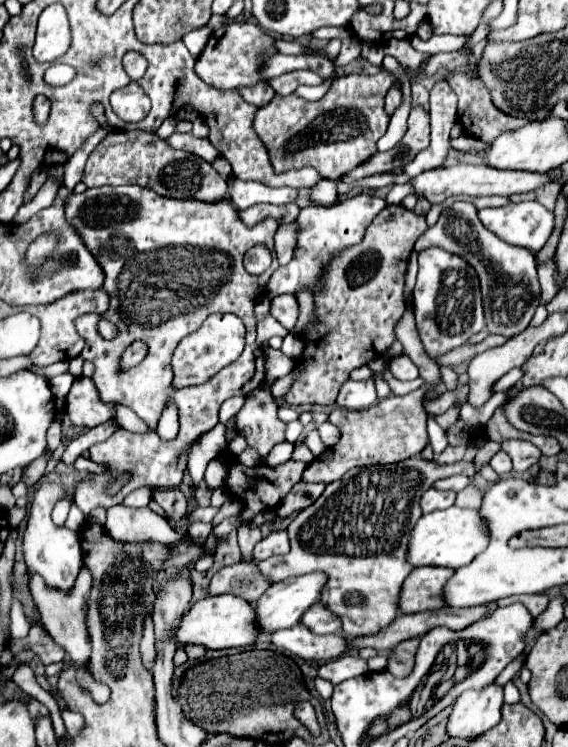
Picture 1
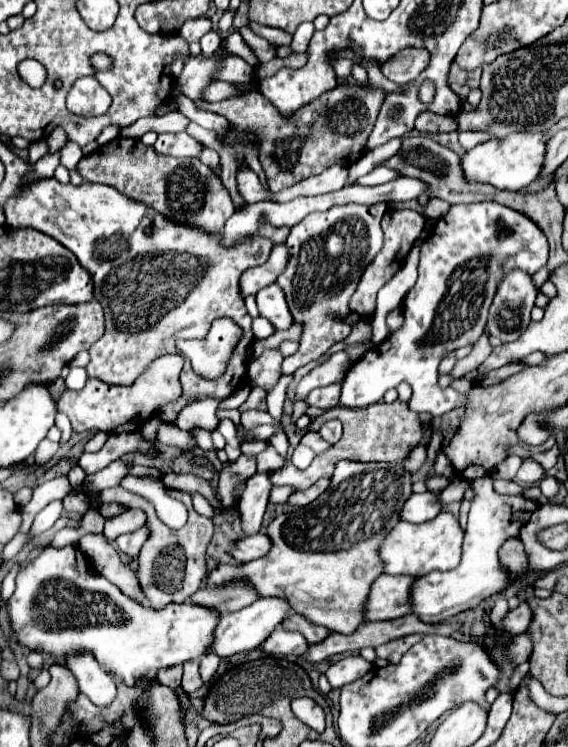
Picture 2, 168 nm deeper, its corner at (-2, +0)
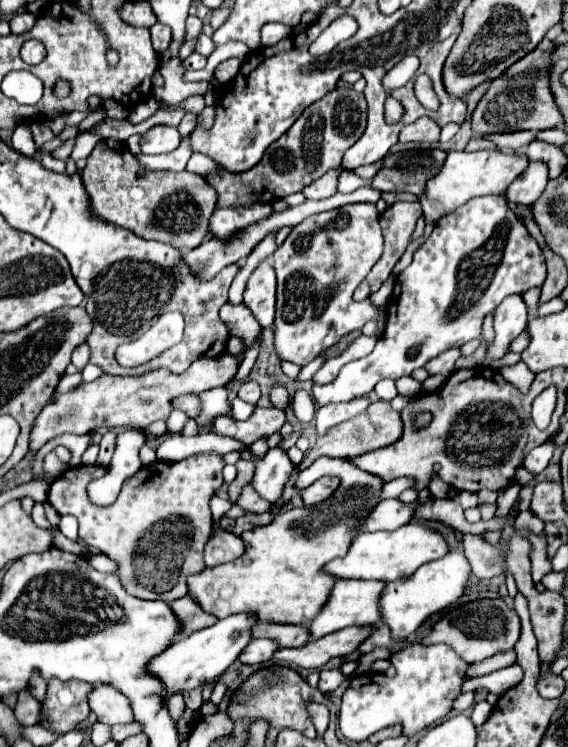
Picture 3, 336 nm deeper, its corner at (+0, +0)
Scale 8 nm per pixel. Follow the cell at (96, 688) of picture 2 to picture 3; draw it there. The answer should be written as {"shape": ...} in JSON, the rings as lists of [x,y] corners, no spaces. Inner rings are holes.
{"shape":[[[97,685],[89,693],[89,705],[91,711],[97,715],[97,719],[105,725],[133,723],[133,709],[129,705],[129,699],[117,689],[113,689],[111,693],[107,685]]]}

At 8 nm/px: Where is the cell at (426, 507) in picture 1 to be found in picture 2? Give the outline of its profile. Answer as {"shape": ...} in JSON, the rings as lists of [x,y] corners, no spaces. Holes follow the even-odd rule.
{"shape":[[[425,491],[425,493],[409,497],[409,501],[401,509],[401,519],[409,523],[423,523],[433,519],[441,509],[443,505],[439,501],[439,495]]]}

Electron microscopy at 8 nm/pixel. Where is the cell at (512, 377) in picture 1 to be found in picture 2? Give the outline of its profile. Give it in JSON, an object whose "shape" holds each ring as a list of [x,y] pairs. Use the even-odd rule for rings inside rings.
{"shape":[[[495,201],[453,205],[449,213],[441,217],[437,225],[433,225],[431,235],[423,243],[421,261],[419,261],[419,279],[403,301],[403,313],[405,313],[403,327],[391,333],[381,345],[365,353],[363,359],[355,361],[355,365],[349,369],[341,385],[341,405],[359,409],[371,403],[379,403],[387,389],[397,387],[401,381],[407,381],[413,387],[413,397],[409,399],[409,407],[417,413],[431,413],[433,417],[439,417],[451,409],[467,407],[467,395],[457,392],[452,387],[441,388],[437,385],[437,367],[441,359],[463,345],[469,343],[473,345],[483,335],[489,305],[495,297],[497,285],[505,275],[505,271],[521,269],[533,275],[537,269],[541,269],[547,263],[547,253],[549,253],[549,245],[547,239],[543,237],[543,231],[535,225],[535,221],[531,221],[523,213],[499,205]]]}

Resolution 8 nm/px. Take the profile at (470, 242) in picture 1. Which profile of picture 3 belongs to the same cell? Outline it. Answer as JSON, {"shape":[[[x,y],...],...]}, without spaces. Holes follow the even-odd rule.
{"shape":[[[509,295],[503,299],[503,303],[495,309],[495,339],[487,347],[487,355],[483,359],[483,365],[489,367],[493,361],[499,361],[509,351],[511,341],[525,329],[527,325],[527,307],[521,299],[521,295]]]}

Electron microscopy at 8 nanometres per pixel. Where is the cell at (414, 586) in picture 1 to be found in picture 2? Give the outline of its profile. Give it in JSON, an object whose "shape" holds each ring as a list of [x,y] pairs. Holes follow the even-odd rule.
{"shape":[[[381,575],[369,593],[367,603],[367,621],[385,621],[397,619],[403,615],[413,613],[409,607],[411,587],[415,577],[395,577],[395,575]]]}

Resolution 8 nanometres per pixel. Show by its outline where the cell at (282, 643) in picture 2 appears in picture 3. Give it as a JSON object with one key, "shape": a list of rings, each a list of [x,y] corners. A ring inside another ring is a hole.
{"shape":[[[255,639],[241,651],[241,657],[237,657],[237,659],[243,665],[261,665],[261,663],[269,661],[275,651],[277,651],[277,643],[273,643],[269,639]]]}

